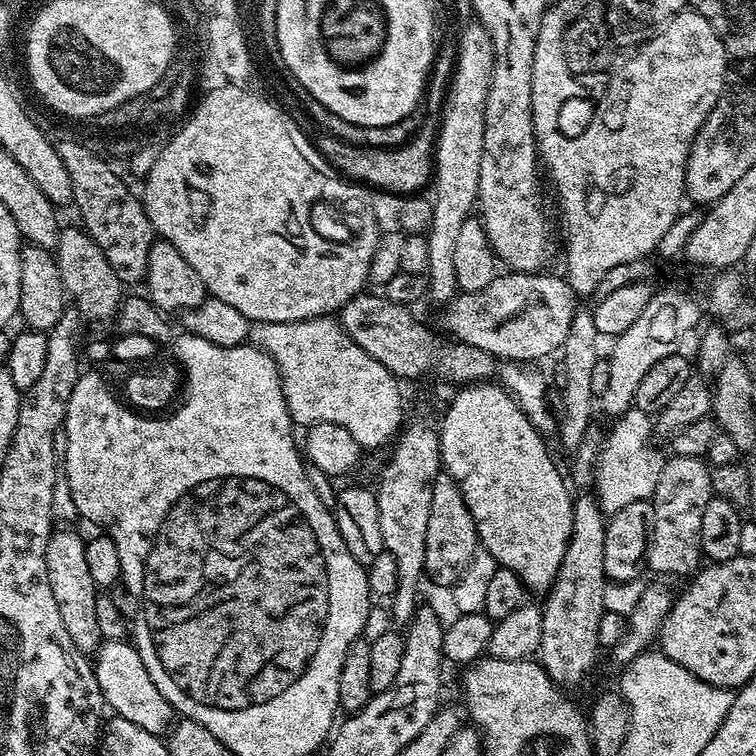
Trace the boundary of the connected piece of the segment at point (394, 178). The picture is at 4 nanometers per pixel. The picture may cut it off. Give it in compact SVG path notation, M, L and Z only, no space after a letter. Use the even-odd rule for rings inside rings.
M427 122L417 130L416 135L399 148L364 148L360 144L348 144L330 132L321 131L320 137L314 140L314 147L339 175L369 189L381 188L384 192L402 192L401 194L416 194L421 191L423 184L434 176L434 145L438 139L438 128L435 123Z

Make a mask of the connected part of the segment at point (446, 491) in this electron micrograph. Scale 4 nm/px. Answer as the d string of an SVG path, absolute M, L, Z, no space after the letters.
M443 470L434 478L430 494L430 522L426 522L426 562L424 571L438 587L451 589L462 578L470 558L474 558L478 547L476 523L462 498L462 490L454 477Z

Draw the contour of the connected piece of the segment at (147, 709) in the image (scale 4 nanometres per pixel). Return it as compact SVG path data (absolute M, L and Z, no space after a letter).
M127 639L104 640L94 653L94 667L104 703L115 715L142 726L142 730L158 737L163 737L171 729L174 723L172 703L164 697L162 690L158 690L158 686L154 686L154 678L146 674L146 666L135 643Z

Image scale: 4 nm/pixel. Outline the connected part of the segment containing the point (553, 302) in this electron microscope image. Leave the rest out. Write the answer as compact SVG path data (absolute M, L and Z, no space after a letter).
M505 271L503 274L497 275L494 282L490 282L490 286L486 286L483 290L474 290L473 292L460 292L455 298L448 301L444 312L444 324L449 328L451 335L455 337L459 343L469 344L470 346L478 346L478 350L486 350L486 354L495 356L497 361L515 360L517 362L537 362L543 356L548 356L551 352L559 353L564 347L564 339L566 338L566 330L570 330L570 322L574 322L574 314L578 311L578 297L574 289L568 285L567 279L563 275L548 276L549 274L537 274L534 272L513 272Z

